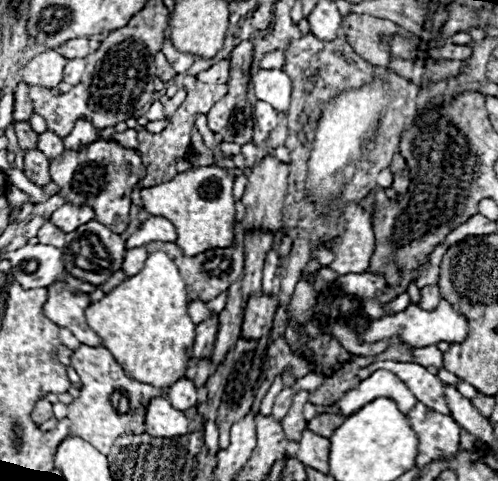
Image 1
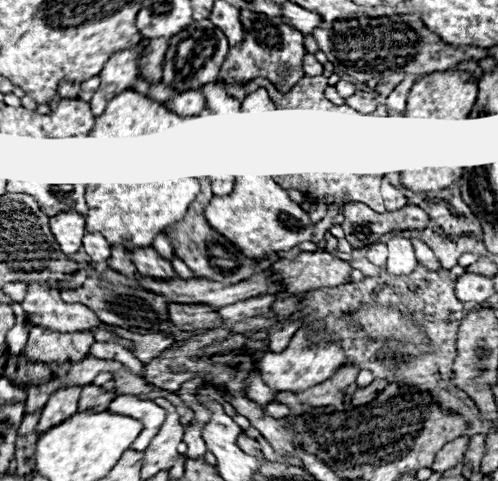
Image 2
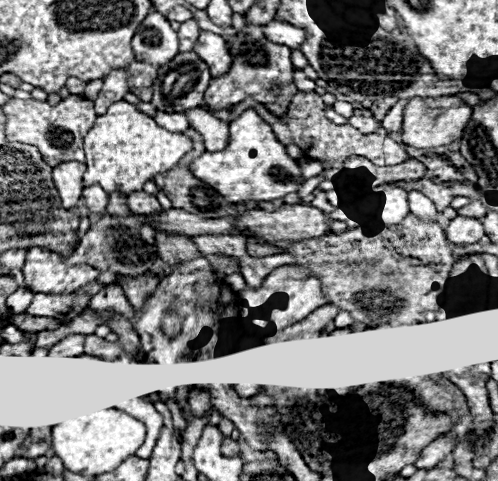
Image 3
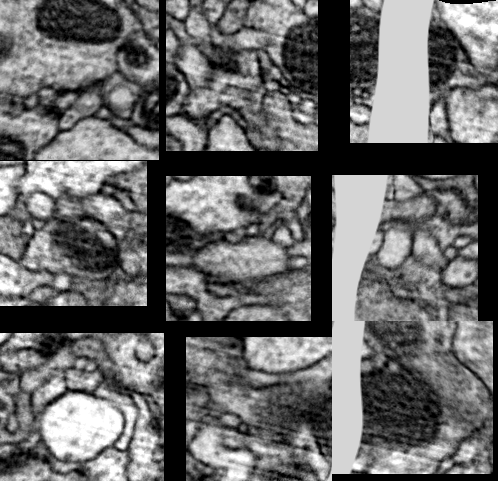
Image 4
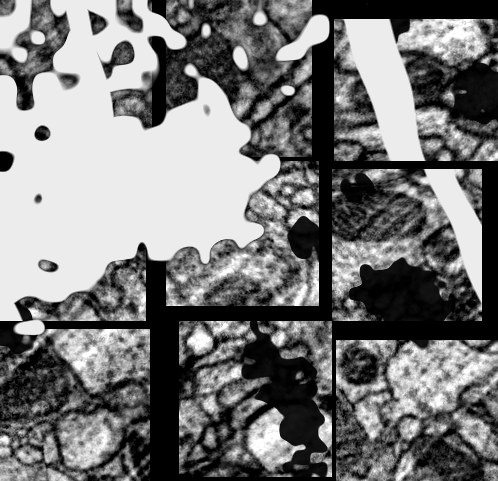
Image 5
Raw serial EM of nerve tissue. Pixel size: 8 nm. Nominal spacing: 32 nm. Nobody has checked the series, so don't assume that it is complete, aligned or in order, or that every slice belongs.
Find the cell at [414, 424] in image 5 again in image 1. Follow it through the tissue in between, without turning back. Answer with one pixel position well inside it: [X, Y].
[183, 394]

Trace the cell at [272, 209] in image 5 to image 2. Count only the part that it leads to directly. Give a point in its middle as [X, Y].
[425, 256]

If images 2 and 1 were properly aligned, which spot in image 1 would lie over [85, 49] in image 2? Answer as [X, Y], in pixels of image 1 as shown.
[26, 326]

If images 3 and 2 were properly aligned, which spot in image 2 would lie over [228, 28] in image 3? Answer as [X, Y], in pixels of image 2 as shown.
[243, 4]

